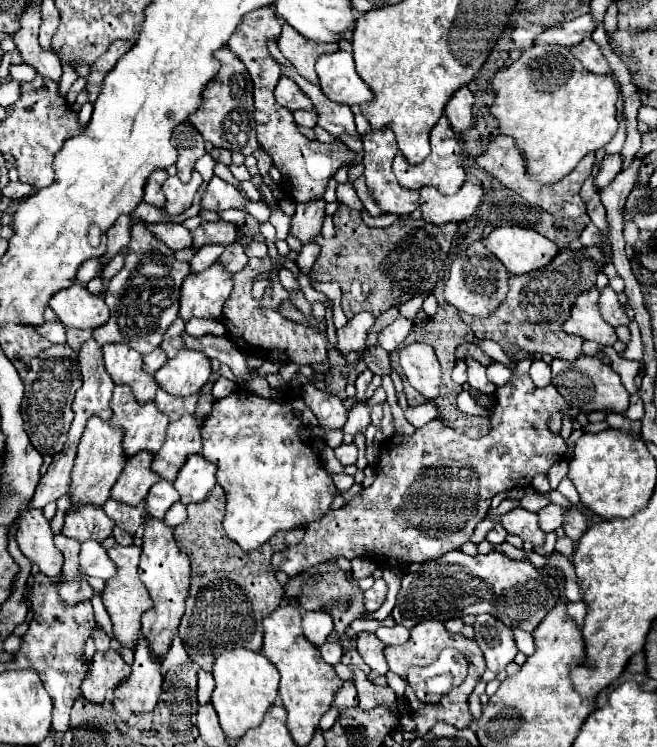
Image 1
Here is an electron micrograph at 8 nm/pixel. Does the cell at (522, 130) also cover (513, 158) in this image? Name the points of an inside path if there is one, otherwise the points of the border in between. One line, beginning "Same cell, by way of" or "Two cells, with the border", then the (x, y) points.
Two cells, with the border (499, 134), (511, 136), (514, 140), (517, 140), (518, 146), (526, 155), (527, 167), (536, 180), (543, 183), (554, 183), (565, 176)

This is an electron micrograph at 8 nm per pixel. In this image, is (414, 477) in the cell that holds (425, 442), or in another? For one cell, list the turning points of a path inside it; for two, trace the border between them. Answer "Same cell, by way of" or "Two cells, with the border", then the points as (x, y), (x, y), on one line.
Same cell, by way of (415, 466)

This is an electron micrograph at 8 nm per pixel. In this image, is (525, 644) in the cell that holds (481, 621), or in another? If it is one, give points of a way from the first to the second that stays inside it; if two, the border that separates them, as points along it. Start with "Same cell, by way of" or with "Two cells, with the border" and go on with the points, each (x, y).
Two cells, with the border (511, 629), (511, 635), (513, 635), (514, 642), (516, 643), (516, 648), (519, 652)

